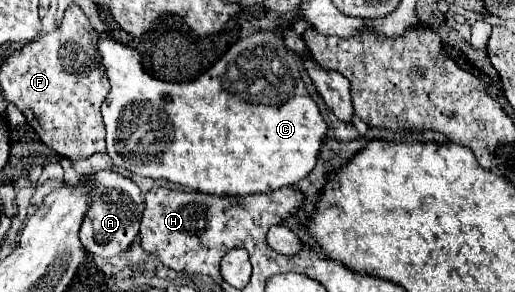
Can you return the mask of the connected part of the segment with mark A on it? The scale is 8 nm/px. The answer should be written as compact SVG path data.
M99 171L95 177L97 179L93 185L93 195L91 195L93 203L81 225L81 243L91 255L109 259L125 251L135 241L139 233L141 213L143 213L143 199L141 199L139 187L131 179L121 177L119 173Z

